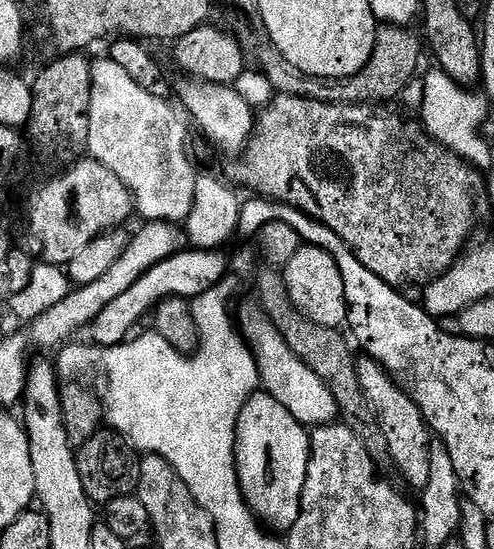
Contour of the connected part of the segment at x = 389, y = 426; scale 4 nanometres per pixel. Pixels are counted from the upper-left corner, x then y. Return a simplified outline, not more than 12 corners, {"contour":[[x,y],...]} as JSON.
{"contour":[[374,357],[359,383],[392,466],[416,491],[430,478],[431,430]]}

